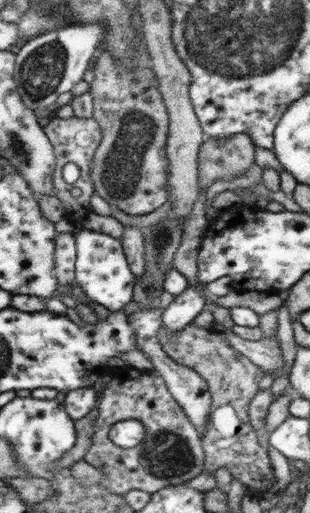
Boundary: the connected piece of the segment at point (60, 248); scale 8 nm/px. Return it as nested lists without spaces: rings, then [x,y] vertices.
[[[58,233],[55,238],[55,274],[59,286],[74,283],[76,238],[71,233]]]

